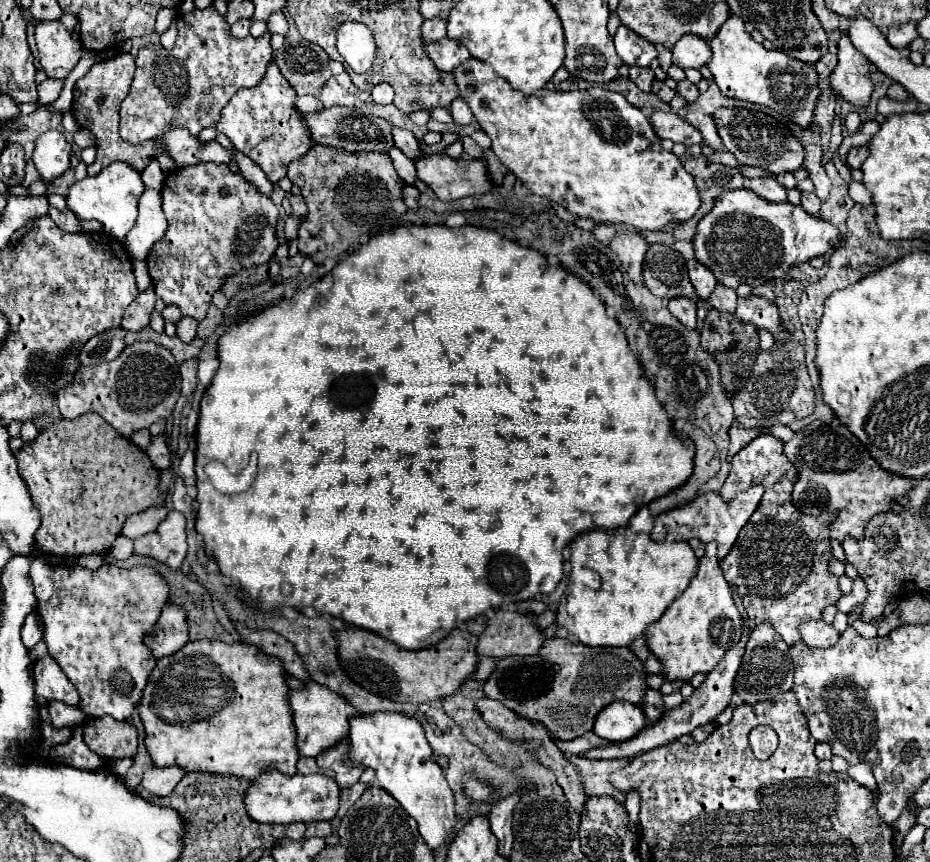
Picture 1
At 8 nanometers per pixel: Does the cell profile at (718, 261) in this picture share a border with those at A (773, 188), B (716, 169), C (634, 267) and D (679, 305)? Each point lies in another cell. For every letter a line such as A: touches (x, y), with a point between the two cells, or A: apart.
A: touches (765, 198)
B: touches (718, 196)
C: apart
D: apart

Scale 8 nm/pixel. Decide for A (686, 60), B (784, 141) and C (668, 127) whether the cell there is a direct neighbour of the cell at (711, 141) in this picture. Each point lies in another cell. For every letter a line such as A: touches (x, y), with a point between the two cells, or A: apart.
A: apart
B: touches (717, 133)
C: touches (695, 128)

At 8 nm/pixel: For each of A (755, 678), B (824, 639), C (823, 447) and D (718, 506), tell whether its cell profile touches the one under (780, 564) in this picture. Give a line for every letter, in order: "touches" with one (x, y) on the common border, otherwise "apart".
A: touches (774, 629)
B: touches (806, 622)
C: touches (795, 503)
D: touches (749, 517)

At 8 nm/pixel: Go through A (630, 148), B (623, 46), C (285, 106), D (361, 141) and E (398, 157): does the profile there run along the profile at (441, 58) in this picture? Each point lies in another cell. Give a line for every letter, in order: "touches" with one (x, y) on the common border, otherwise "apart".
A: touches (461, 63)
B: apart
C: apart
D: apart
E: apart

